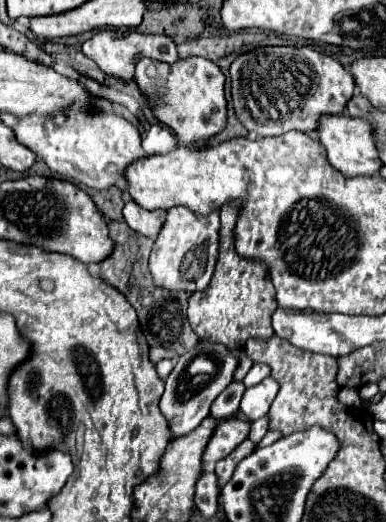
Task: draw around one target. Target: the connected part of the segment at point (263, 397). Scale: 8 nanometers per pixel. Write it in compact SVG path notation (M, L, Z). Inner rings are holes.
M271 376L265 378L263 382L247 388L241 398L241 412L245 414L245 418L257 420L263 414L267 414L273 398L277 396L277 390L279 390L279 384Z

